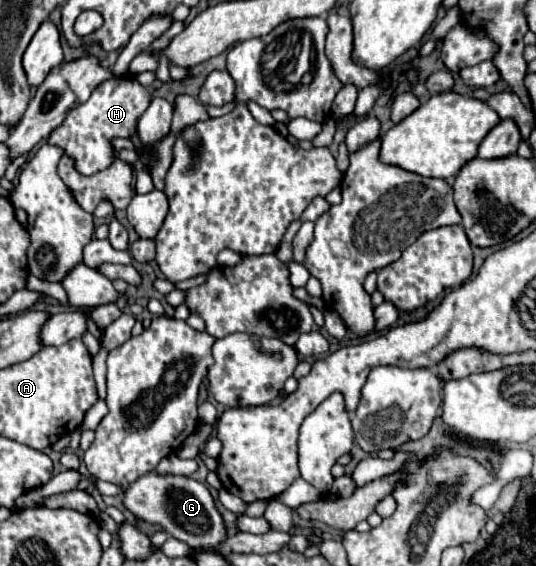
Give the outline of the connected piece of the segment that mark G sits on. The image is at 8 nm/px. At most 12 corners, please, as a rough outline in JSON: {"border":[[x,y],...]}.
{"border":[[141,475],[123,505],[171,537],[209,549],[225,525],[191,477]]}

